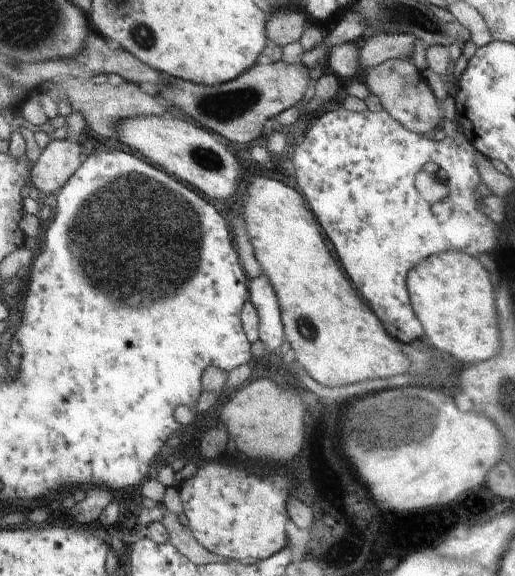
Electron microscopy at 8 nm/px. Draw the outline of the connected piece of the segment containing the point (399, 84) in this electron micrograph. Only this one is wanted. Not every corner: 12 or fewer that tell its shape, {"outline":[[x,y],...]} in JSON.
{"outline":[[411,60],[366,77],[384,108],[411,132],[444,126],[439,100]]}

